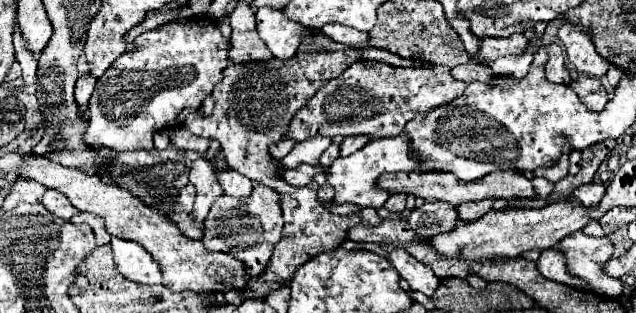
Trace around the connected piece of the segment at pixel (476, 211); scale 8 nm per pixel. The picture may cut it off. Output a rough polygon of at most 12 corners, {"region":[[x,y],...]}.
{"region":[[493,200],[457,206],[461,220],[477,220],[493,208]]}

